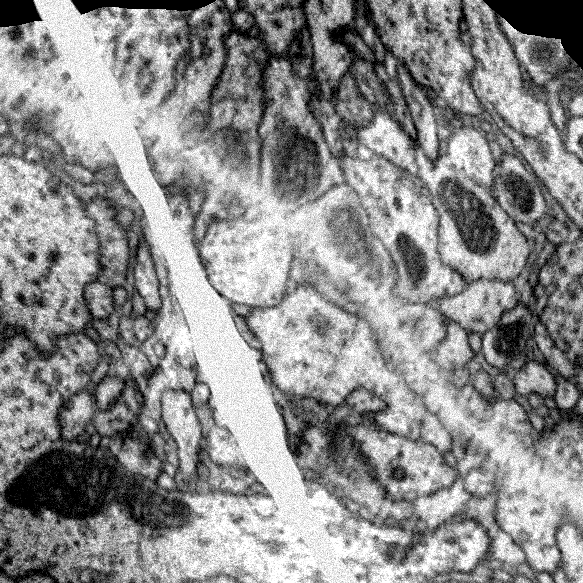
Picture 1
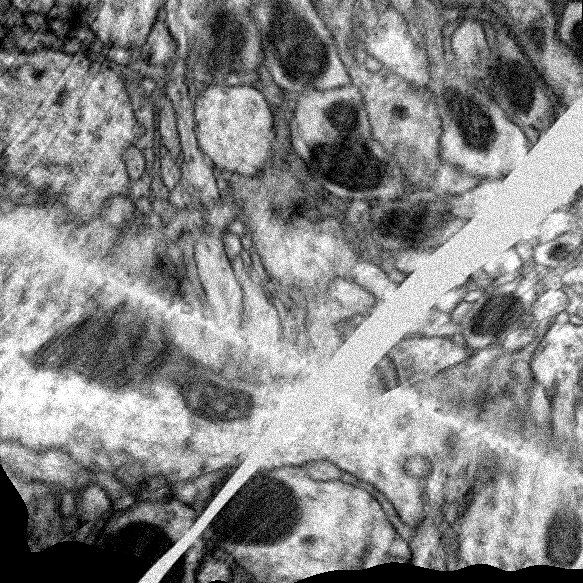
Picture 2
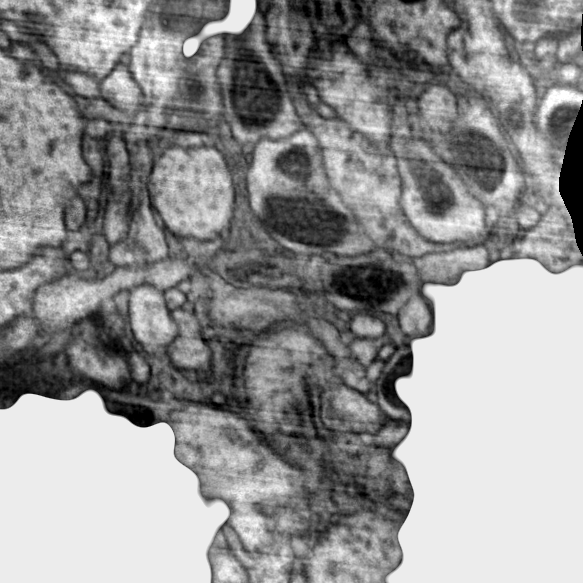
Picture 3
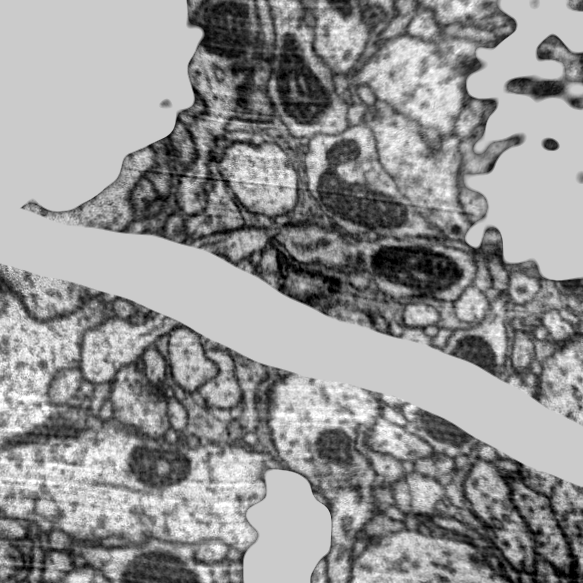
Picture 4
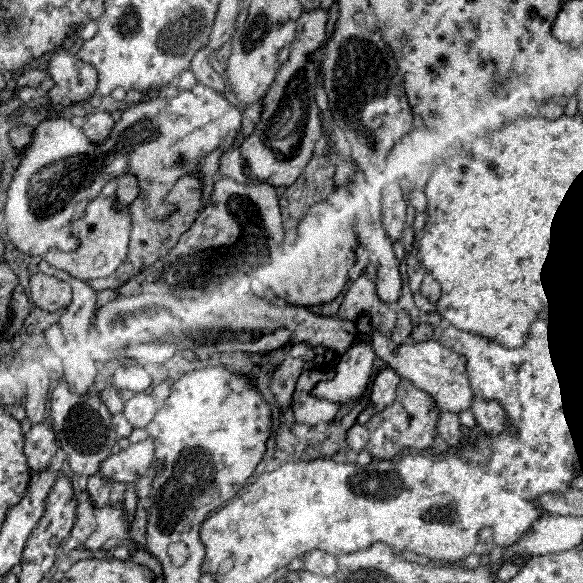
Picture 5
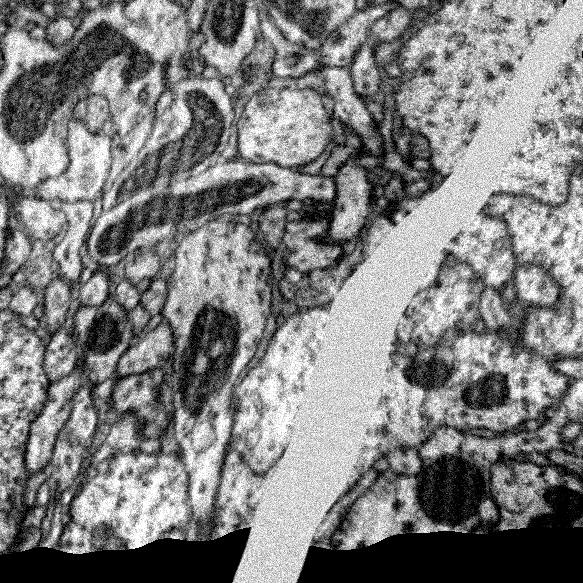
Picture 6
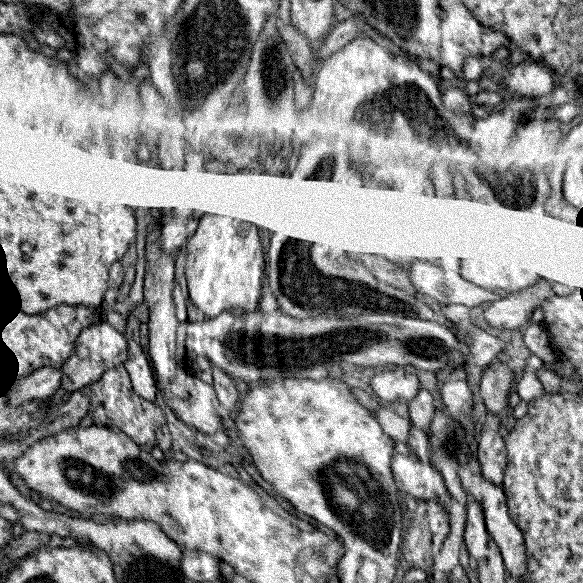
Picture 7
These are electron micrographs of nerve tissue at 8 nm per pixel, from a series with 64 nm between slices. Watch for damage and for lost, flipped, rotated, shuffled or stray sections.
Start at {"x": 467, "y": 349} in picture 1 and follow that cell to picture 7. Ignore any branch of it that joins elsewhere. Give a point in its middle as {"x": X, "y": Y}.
{"x": 457, "y": 398}

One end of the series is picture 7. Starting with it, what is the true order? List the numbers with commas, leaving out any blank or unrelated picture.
7, 6, 5, 4, 3, 2, 1

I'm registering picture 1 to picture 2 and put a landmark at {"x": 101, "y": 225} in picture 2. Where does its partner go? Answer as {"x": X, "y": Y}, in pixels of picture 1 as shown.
{"x": 66, "y": 366}

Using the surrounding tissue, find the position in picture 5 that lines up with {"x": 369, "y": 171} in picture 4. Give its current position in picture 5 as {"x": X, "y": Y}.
{"x": 209, "y": 228}

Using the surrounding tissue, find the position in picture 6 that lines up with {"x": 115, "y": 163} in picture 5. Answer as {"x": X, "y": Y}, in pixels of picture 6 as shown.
{"x": 83, "y": 75}

